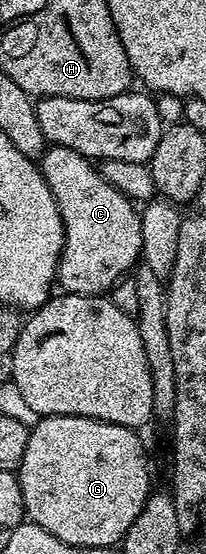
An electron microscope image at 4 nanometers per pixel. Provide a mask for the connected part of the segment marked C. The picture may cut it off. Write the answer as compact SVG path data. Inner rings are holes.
M51 146L44 149L41 169L43 179L49 184L63 217L63 254L59 258L58 285L63 285L62 289L69 294L102 295L111 285L112 289L124 275L134 271L140 261L143 253L140 211L132 199L100 176L92 159L81 156L81 152L73 148Z

